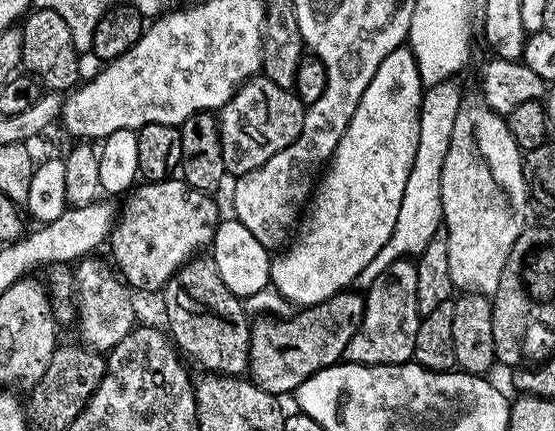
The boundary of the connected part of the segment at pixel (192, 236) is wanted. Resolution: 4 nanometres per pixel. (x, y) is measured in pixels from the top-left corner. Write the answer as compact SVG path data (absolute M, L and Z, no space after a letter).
M168 178L140 183L127 198L127 205L123 212L121 208L121 215L116 219L109 237L109 248L111 244L111 252L115 255L114 267L132 289L140 288L143 292L158 293L166 288L169 278L181 265L186 264L196 253L206 249L214 241L215 229L221 219L219 208L215 205L216 197L194 189L182 178Z

